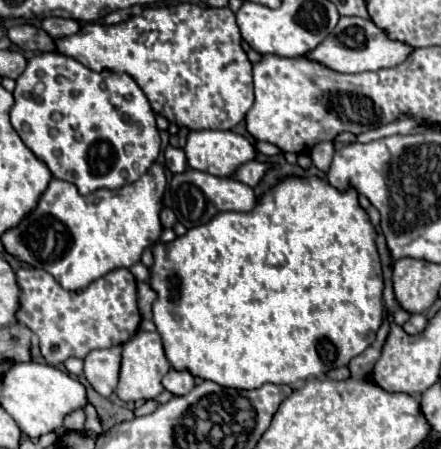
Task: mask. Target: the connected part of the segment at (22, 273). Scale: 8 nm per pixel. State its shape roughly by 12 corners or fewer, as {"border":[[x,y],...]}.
{"border":[[20,267],[16,319],[48,365],[138,331],[136,279],[112,271],[82,291]]}

